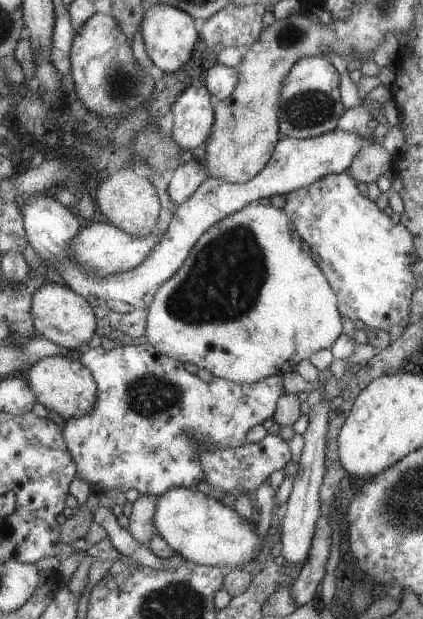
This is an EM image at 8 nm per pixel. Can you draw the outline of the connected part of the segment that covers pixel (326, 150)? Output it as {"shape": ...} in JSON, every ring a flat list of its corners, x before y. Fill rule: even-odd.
{"shape":[[340,129,309,139,281,136,271,155,272,159,265,164,263,170,253,176,253,180,247,183,231,183,223,178,209,177,204,181,193,196,179,206,169,231,163,235,163,240,149,254,149,258,128,272,119,272,101,278,95,276,93,270,81,268,81,264,75,260,75,252,71,252,71,242,82,228,81,222,77,220,76,210,65,208,56,198,51,198,44,192,22,198,30,246,43,260,47,260,57,268,65,285,87,298,96,310,98,337,116,342,136,341,146,334,149,304,153,303,157,290,181,270,181,266,187,262,189,254,209,228,213,228,227,216,236,214,260,198,281,196,291,190,312,184,323,176,344,172,351,165,355,152,370,143,365,138,359,138]]}

